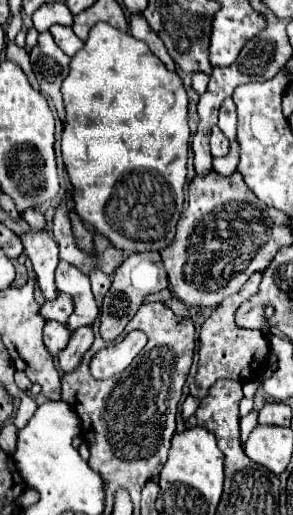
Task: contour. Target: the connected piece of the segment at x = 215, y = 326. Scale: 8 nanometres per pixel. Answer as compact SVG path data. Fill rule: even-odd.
M255 273L243 289L231 297L227 297L213 313L211 317L203 323L201 331L201 347L199 347L199 369L195 375L195 381L189 385L189 393L195 399L203 399L209 391L209 387L217 379L233 379L233 381L249 381L255 377L261 377L265 369L269 367L269 339L263 337L263 331L255 329L241 329L235 325L235 311L239 305L247 299L251 299L257 293L261 281L261 273Z

